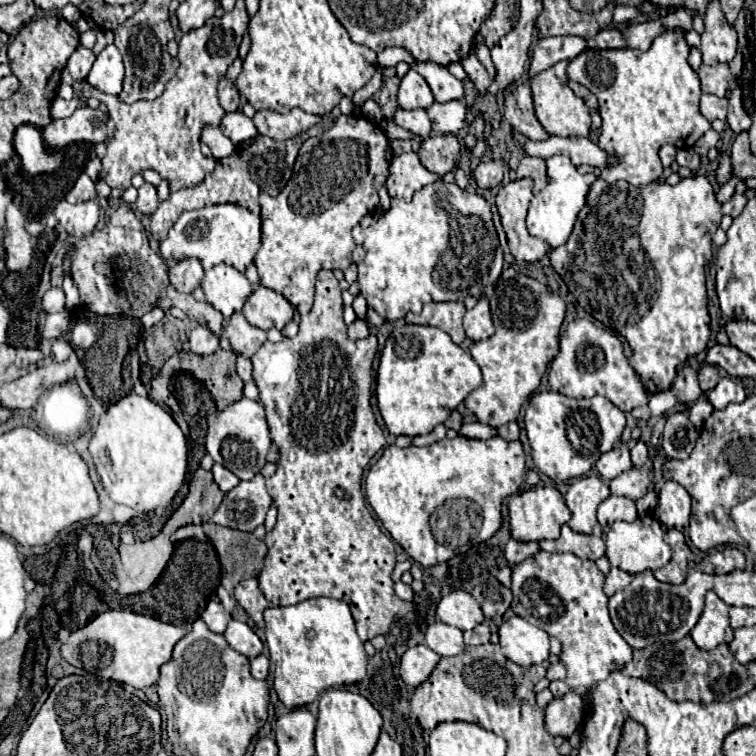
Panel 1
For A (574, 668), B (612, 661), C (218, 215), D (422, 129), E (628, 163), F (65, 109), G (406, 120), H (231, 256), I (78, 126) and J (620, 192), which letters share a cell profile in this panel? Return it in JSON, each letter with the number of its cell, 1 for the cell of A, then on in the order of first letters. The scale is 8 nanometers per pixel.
{"A":1,"B":1,"C":2,"D":3,"E":4,"F":5,"G":3,"H":2,"I":6,"J":7}

